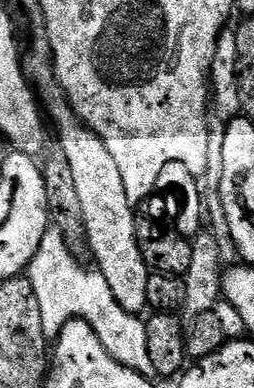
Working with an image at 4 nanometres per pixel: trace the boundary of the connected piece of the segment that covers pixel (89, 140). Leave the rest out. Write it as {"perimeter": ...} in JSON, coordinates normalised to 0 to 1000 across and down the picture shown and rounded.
{"perimeter":[[[150,95],[122,116],[118,134],[98,134],[94,173],[118,214],[142,227],[173,268],[193,314],[205,327],[213,314],[213,327],[228,335],[224,376],[252,394],[252,405],[268,405],[268,428],[283,433],[299,500],[315,505],[315,549],[331,559],[335,634],[354,637],[374,673],[386,675],[374,678],[378,693],[402,706],[409,724],[425,724],[476,796],[555,814],[579,799],[583,714],[598,701],[551,652],[528,567],[535,544],[504,518],[504,487],[488,487],[488,456],[472,456],[472,433],[457,428],[441,394],[425,394],[425,374],[409,374],[398,353],[358,327],[339,325],[276,276],[213,196],[213,157],[185,101]]]}

